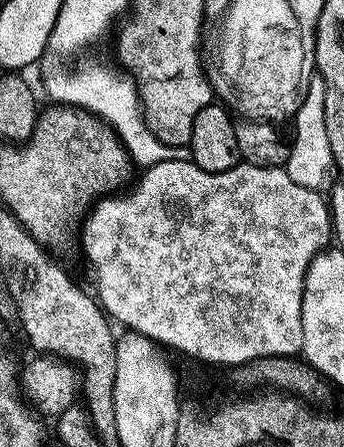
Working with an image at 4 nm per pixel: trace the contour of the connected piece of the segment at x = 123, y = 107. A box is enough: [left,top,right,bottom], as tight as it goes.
[47,68,184,169]

